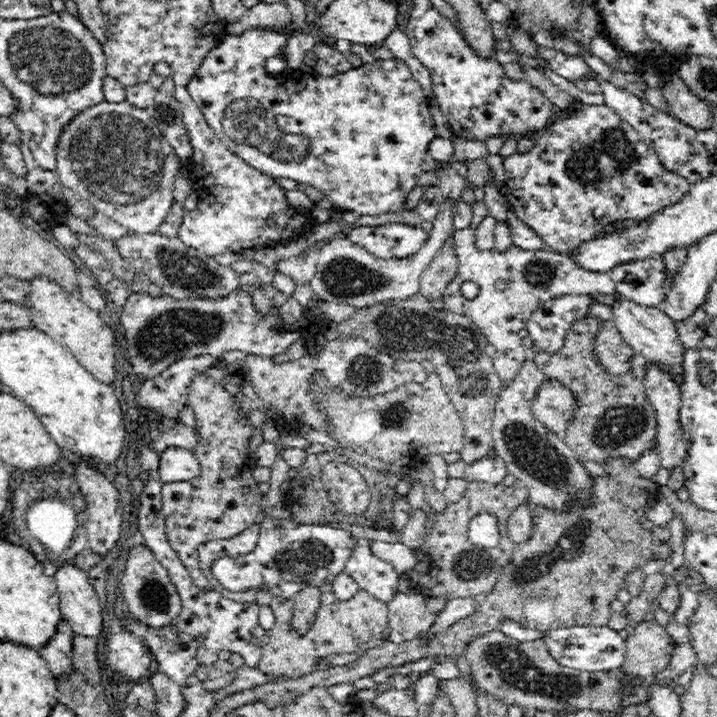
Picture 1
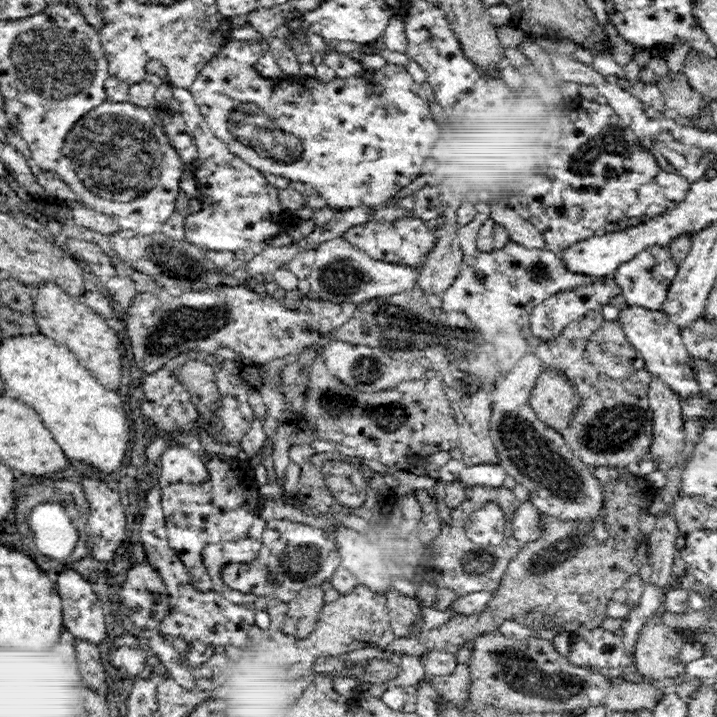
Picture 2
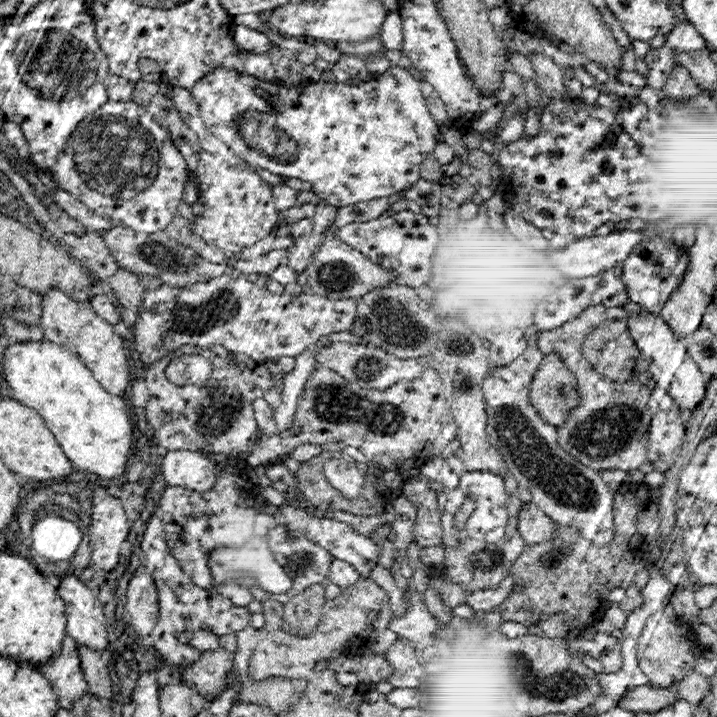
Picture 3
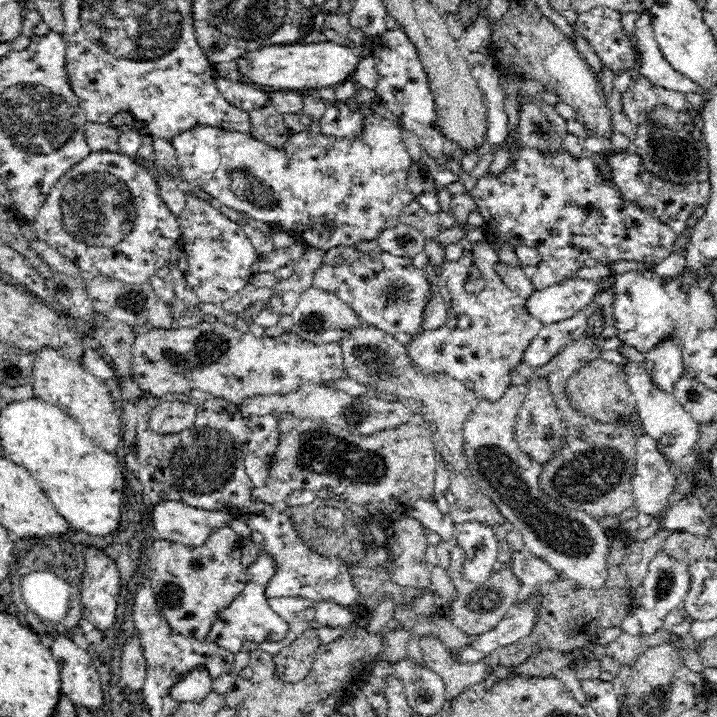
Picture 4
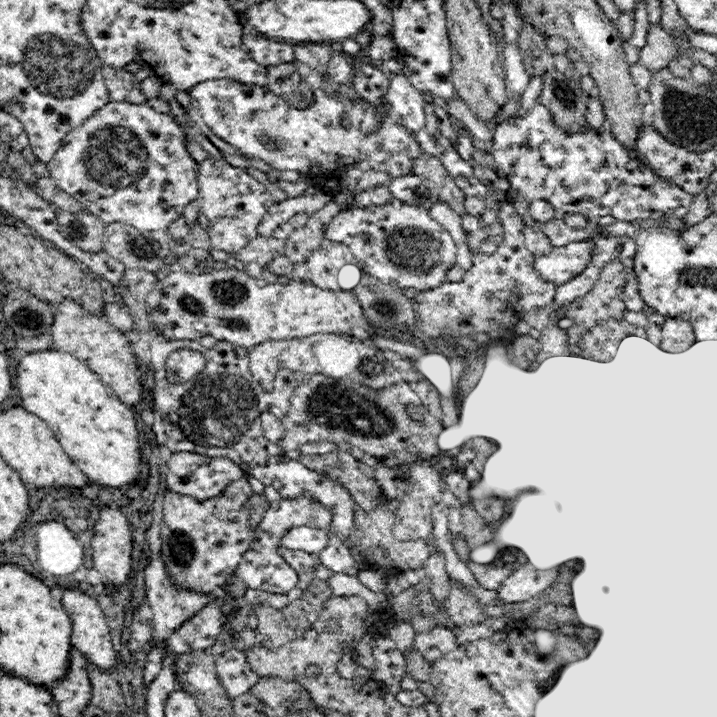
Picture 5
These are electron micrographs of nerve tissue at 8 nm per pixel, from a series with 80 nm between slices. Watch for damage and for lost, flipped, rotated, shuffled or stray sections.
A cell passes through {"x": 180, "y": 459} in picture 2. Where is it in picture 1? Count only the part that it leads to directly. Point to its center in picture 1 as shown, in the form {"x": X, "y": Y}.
{"x": 178, "y": 465}

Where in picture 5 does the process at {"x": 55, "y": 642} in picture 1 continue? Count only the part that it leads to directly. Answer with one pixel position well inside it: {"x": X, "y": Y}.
{"x": 73, "y": 695}

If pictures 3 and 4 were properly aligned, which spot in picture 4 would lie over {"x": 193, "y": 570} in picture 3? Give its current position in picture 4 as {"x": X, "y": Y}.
{"x": 184, "y": 620}

